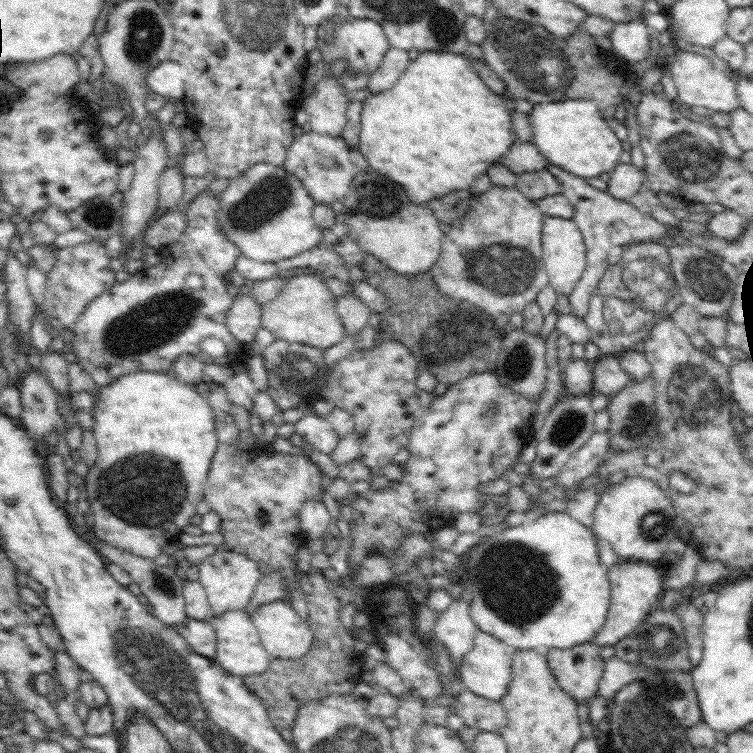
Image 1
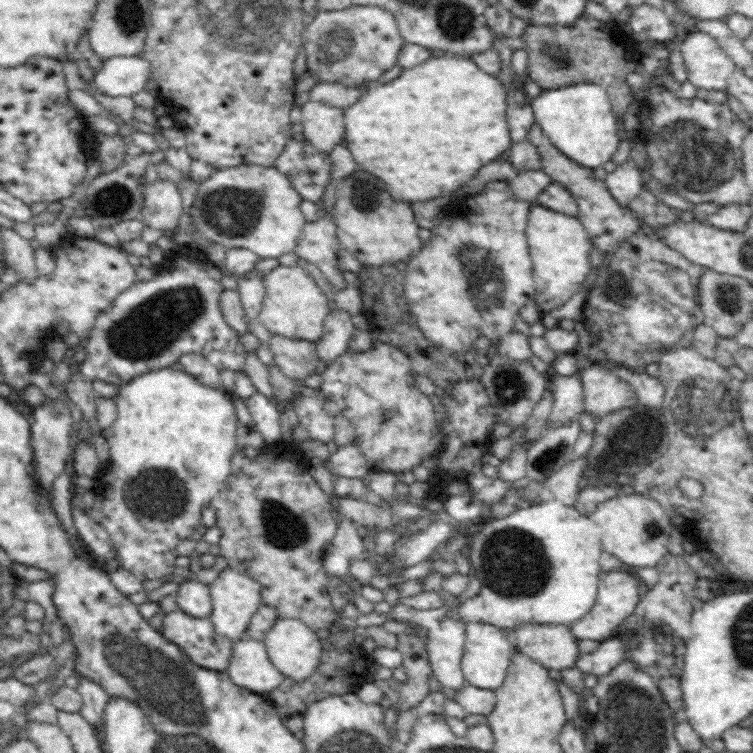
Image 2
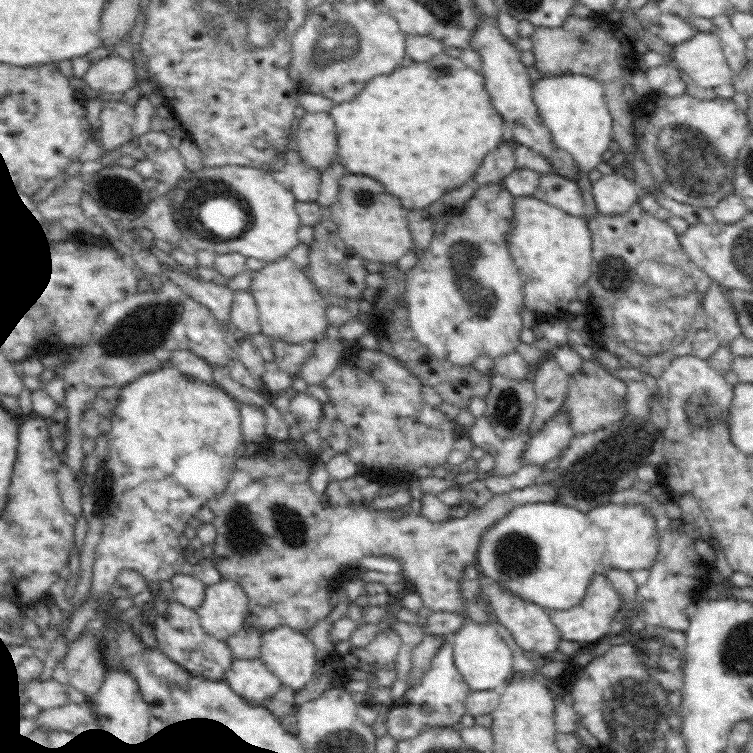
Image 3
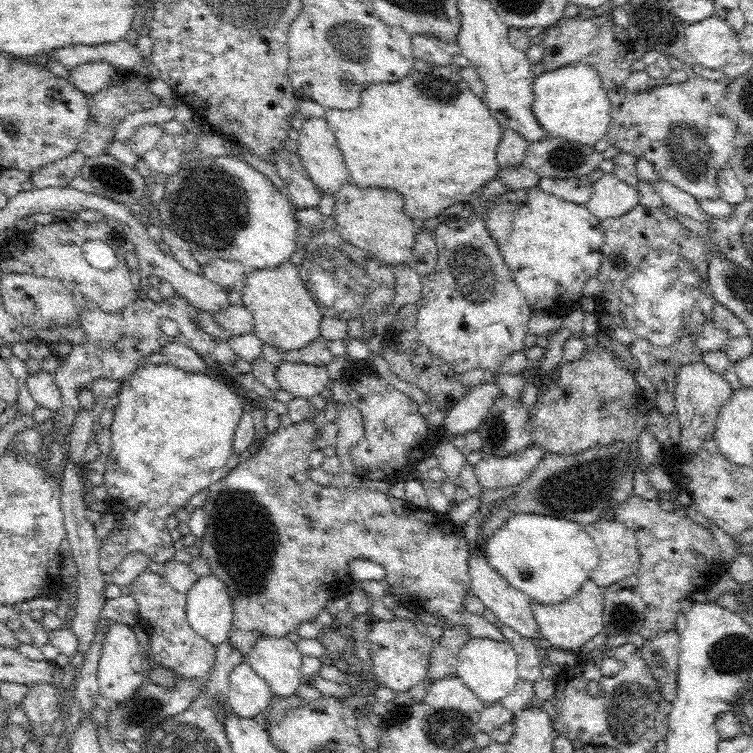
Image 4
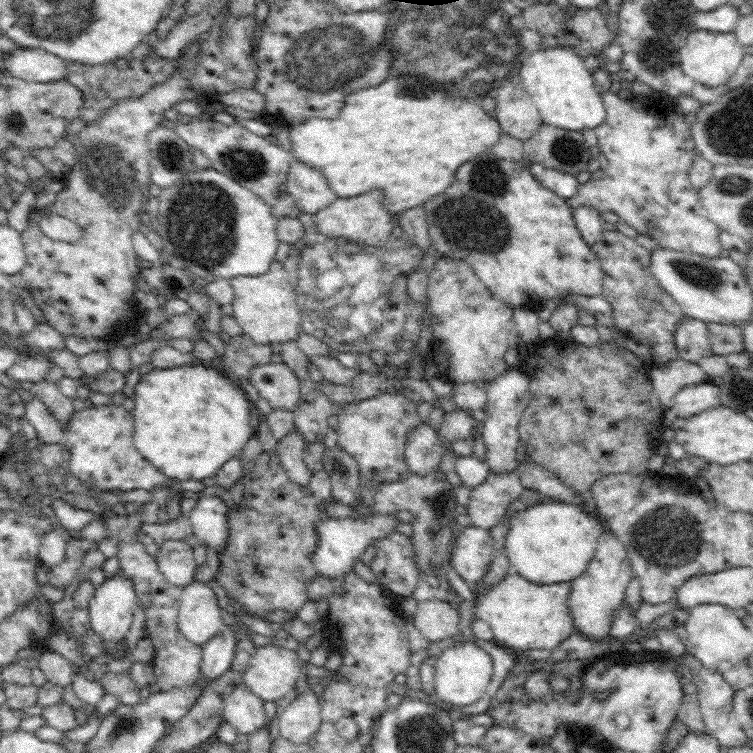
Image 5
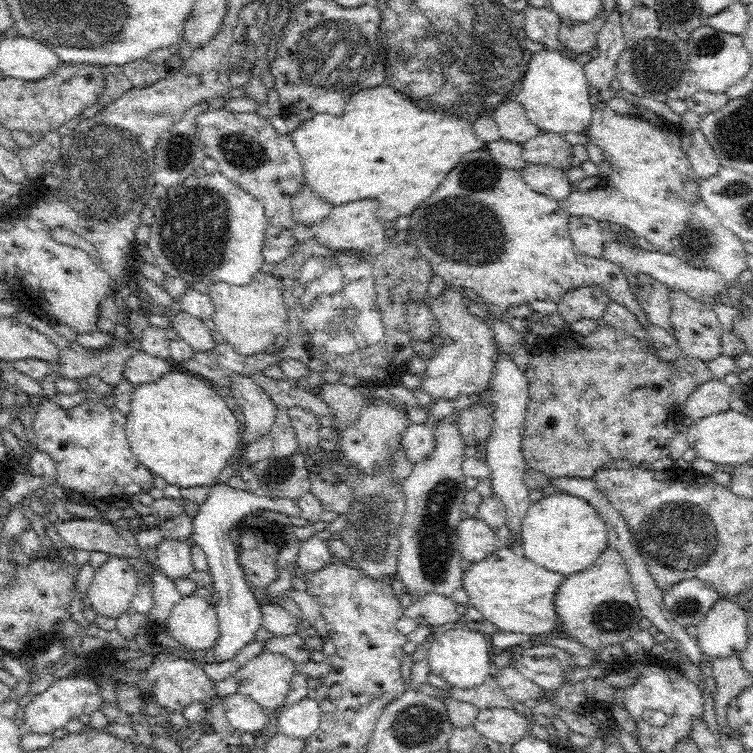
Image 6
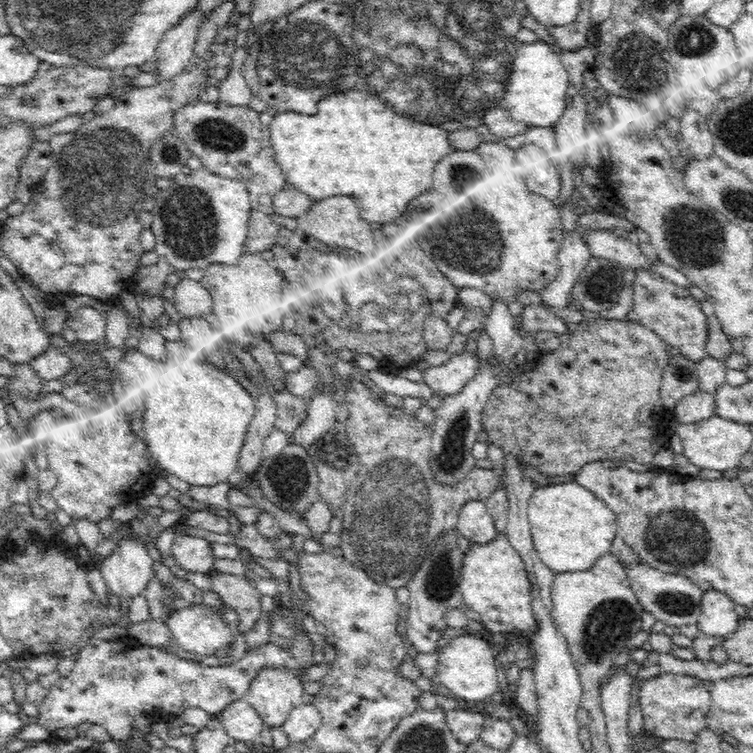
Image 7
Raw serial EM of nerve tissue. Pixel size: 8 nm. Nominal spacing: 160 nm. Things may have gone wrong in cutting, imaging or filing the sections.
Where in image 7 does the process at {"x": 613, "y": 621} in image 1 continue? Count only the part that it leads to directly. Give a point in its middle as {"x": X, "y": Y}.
{"x": 492, "y": 576}

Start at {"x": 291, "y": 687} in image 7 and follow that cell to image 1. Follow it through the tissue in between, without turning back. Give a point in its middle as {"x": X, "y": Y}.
{"x": 285, "y": 635}

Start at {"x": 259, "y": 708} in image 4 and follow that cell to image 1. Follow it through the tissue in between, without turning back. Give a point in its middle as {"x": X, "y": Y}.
{"x": 238, "y": 650}

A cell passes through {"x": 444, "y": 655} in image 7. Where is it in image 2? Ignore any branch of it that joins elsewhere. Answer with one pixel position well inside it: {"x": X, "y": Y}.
{"x": 485, "y": 662}

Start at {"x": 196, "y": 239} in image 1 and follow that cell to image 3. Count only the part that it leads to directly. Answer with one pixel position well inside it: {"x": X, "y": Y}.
{"x": 133, "y": 338}

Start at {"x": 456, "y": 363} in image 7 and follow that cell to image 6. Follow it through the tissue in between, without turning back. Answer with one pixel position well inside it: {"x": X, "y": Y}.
{"x": 474, "y": 345}

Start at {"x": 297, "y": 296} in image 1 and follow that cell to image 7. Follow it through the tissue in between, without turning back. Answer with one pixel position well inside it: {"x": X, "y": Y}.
{"x": 246, "y": 298}

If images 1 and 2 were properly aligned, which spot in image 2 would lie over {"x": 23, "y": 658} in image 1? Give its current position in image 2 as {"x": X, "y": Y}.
{"x": 15, "y": 669}

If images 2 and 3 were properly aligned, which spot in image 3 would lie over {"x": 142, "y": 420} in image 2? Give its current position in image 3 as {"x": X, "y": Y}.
{"x": 142, "y": 420}

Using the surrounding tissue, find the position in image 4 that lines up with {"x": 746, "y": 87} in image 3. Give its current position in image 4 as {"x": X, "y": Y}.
{"x": 750, "y": 70}

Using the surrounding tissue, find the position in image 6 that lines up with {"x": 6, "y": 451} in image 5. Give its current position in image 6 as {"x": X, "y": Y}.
{"x": 4, "y": 454}

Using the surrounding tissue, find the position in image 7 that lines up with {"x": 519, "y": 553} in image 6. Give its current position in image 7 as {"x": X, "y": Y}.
{"x": 525, "y": 547}

